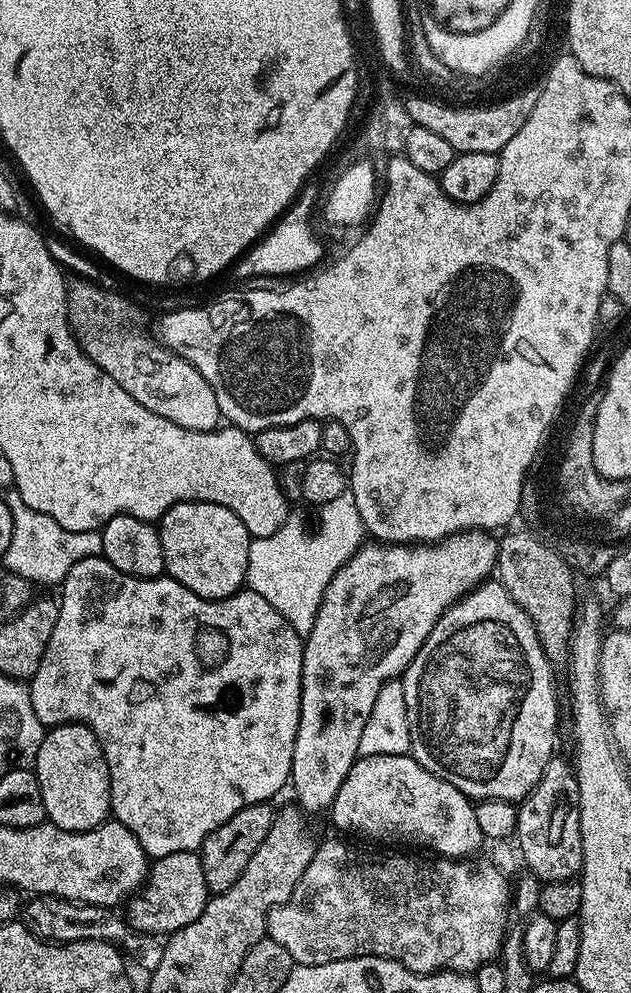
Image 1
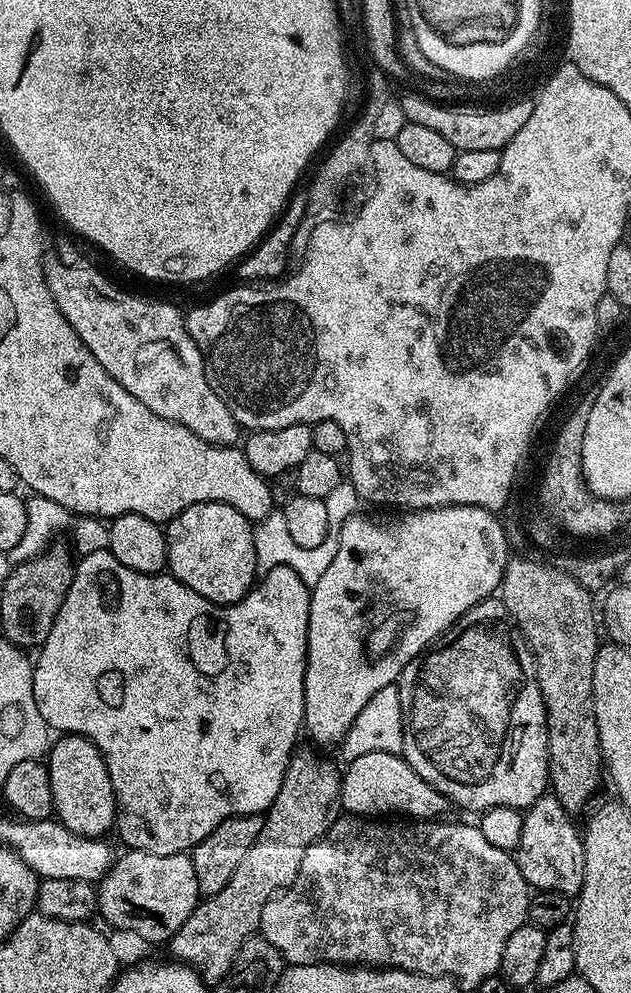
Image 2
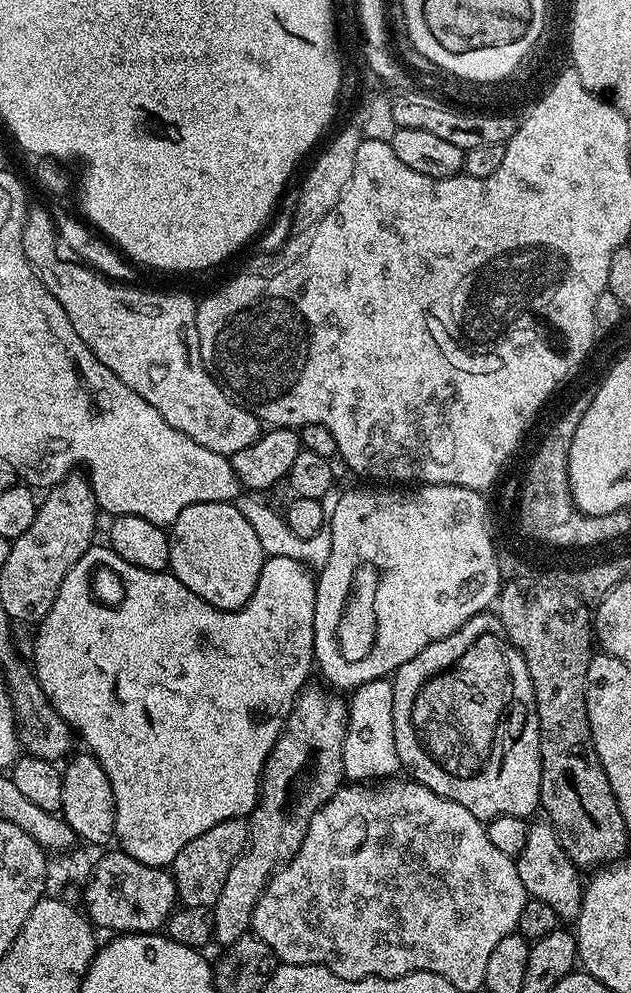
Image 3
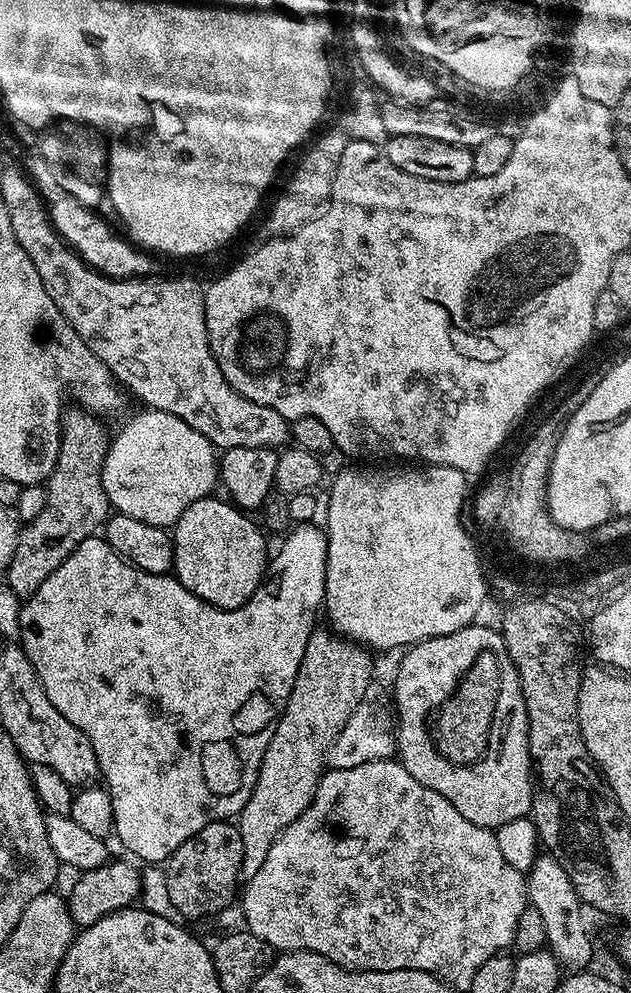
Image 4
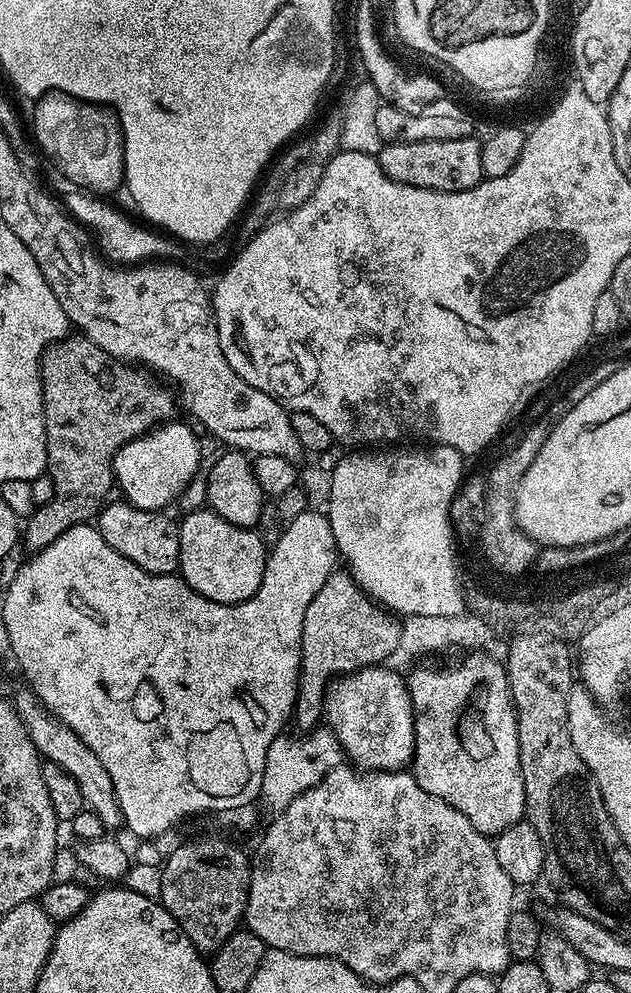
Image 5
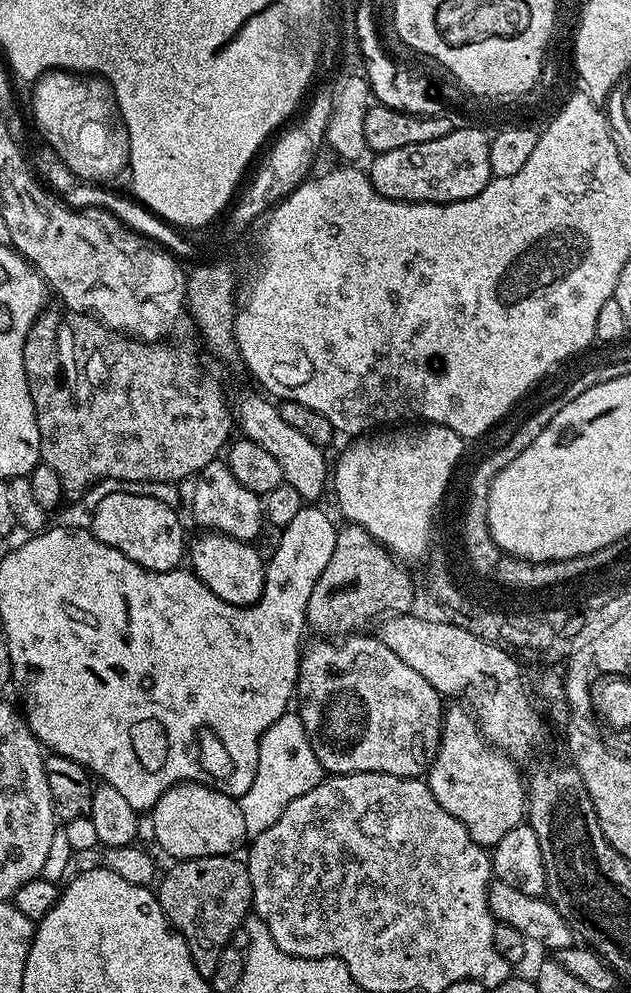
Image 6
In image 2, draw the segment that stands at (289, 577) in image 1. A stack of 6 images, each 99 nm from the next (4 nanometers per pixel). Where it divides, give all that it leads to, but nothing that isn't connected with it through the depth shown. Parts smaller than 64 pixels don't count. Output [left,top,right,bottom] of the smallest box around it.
[252,482,358,586]

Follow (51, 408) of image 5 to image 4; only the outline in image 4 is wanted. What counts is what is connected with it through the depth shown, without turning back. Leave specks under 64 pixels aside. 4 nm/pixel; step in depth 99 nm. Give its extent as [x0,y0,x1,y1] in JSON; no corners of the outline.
[6,410,110,598]

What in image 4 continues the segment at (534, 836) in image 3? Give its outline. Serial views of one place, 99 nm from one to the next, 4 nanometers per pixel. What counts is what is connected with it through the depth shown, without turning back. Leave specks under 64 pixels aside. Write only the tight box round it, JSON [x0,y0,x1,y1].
[526,855,592,970]

